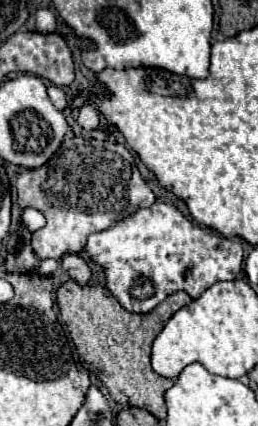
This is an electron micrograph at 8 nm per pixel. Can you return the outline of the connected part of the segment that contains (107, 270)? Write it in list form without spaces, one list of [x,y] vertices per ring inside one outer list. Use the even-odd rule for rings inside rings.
[[[162,201],[134,211],[130,217],[102,233],[90,233],[86,253],[104,269],[106,289],[130,313],[150,313],[176,291],[186,291],[192,299],[198,299],[210,285],[218,281],[234,281],[242,271],[242,245],[238,241],[202,231],[194,221],[186,219],[176,205]],[[186,267],[192,267],[188,281],[182,275]],[[136,275],[154,277],[158,293],[152,299],[140,303],[130,297],[130,283]]]

